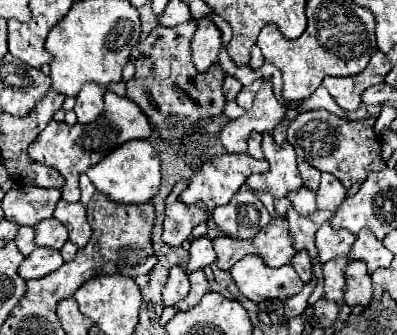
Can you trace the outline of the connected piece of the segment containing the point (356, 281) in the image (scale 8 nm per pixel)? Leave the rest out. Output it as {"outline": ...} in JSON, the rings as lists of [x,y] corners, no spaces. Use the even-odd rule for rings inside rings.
{"outline":[[[349,261],[345,267],[345,295],[343,295],[345,303],[367,305],[371,301],[371,295],[373,295],[373,287],[365,263]]]}

